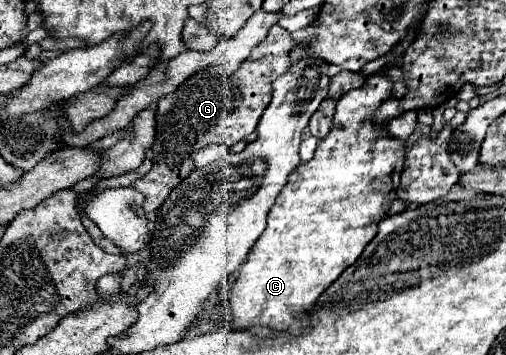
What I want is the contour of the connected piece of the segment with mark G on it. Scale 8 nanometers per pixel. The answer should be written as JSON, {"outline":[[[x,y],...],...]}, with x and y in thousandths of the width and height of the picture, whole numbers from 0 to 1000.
{"outline":[[[540,70],[524,115],[516,115],[516,127],[500,138],[500,149],[472,183],[472,194],[457,217],[421,223],[417,200],[401,194],[397,206],[385,206],[370,228],[362,228],[342,262],[310,285],[302,476],[287,499],[259,515],[263,532],[287,549],[283,589],[291,600],[306,594],[334,555],[334,544],[385,476],[385,425],[421,403],[441,403],[457,414],[508,363],[508,341],[516,335],[540,273],[543,217],[559,211],[575,183],[571,138],[579,138],[575,93],[551,70]]]}

